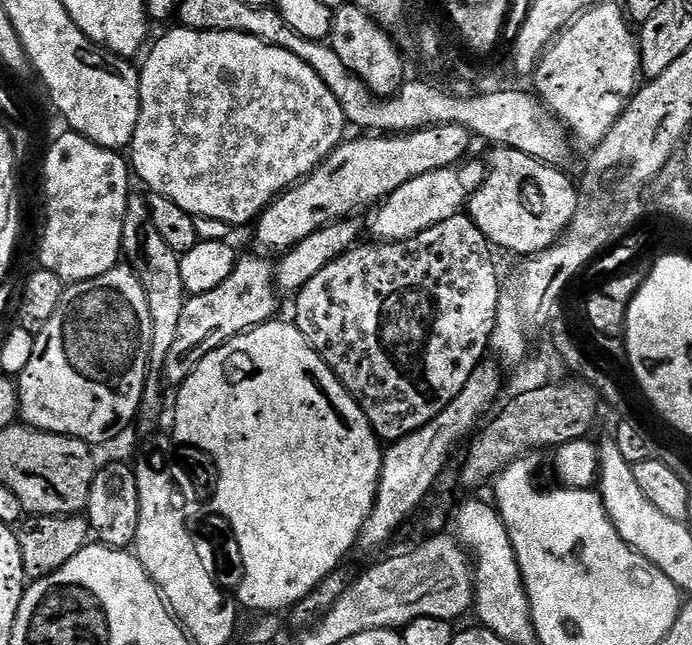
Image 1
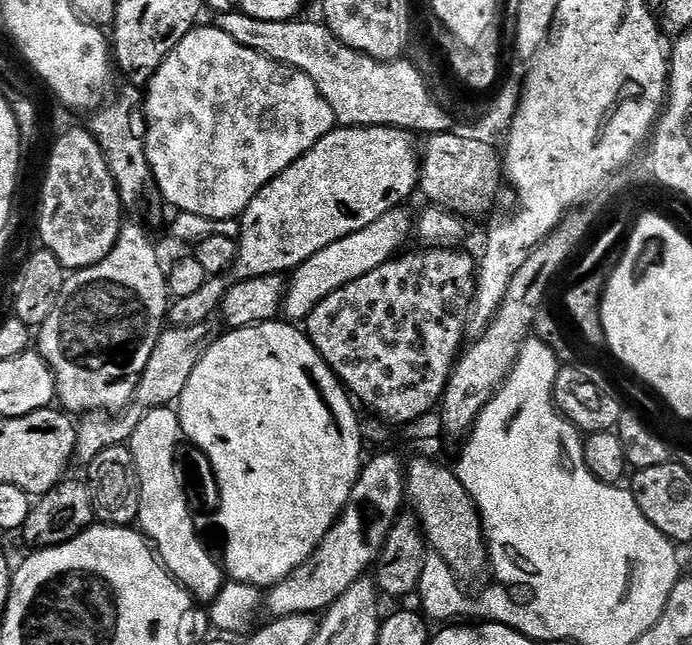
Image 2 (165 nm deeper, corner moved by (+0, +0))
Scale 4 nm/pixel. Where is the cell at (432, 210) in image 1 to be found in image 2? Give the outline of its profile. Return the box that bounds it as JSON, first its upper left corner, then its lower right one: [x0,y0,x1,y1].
[282,207,414,322]

